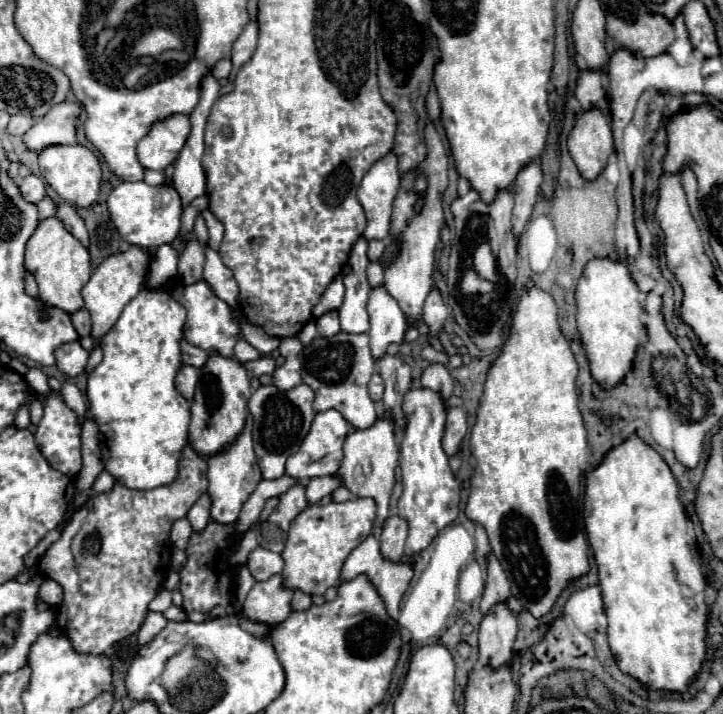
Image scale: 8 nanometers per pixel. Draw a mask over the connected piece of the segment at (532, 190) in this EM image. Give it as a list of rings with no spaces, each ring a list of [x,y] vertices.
[[[529,161],[529,165],[525,165],[521,169],[521,173],[517,175],[515,183],[513,183],[513,193],[515,193],[515,207],[513,207],[513,233],[519,237],[531,217],[533,205],[537,201],[537,193],[539,193],[539,185],[543,181],[543,173],[541,173],[541,165],[539,161]]]

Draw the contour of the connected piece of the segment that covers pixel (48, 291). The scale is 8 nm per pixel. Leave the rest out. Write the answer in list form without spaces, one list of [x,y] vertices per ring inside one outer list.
[[[49,217],[37,225],[25,247],[25,269],[35,277],[43,303],[61,307],[67,313],[75,313],[83,307],[81,289],[91,277],[91,257],[89,251],[65,229],[61,219]]]

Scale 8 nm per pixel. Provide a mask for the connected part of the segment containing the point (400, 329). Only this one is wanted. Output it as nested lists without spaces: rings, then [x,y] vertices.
[[[385,285],[373,287],[369,291],[369,303],[367,303],[369,319],[371,319],[371,353],[375,359],[385,355],[385,349],[389,343],[403,341],[405,335],[405,315],[401,313],[397,301],[389,297]]]

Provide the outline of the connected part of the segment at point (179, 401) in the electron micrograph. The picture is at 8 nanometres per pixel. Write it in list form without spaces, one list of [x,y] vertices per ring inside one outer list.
[[[143,287],[101,339],[103,359],[89,375],[89,411],[101,431],[105,471],[129,489],[155,489],[171,483],[177,477],[181,449],[189,445],[189,401],[175,389],[183,323],[185,309],[169,293]]]

